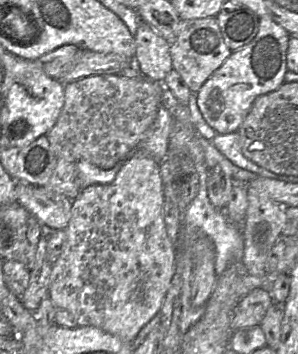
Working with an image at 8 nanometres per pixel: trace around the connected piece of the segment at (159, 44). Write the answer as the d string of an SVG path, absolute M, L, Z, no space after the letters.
M142 21L135 35L135 43L136 72L154 82L163 83L173 69L167 40Z

